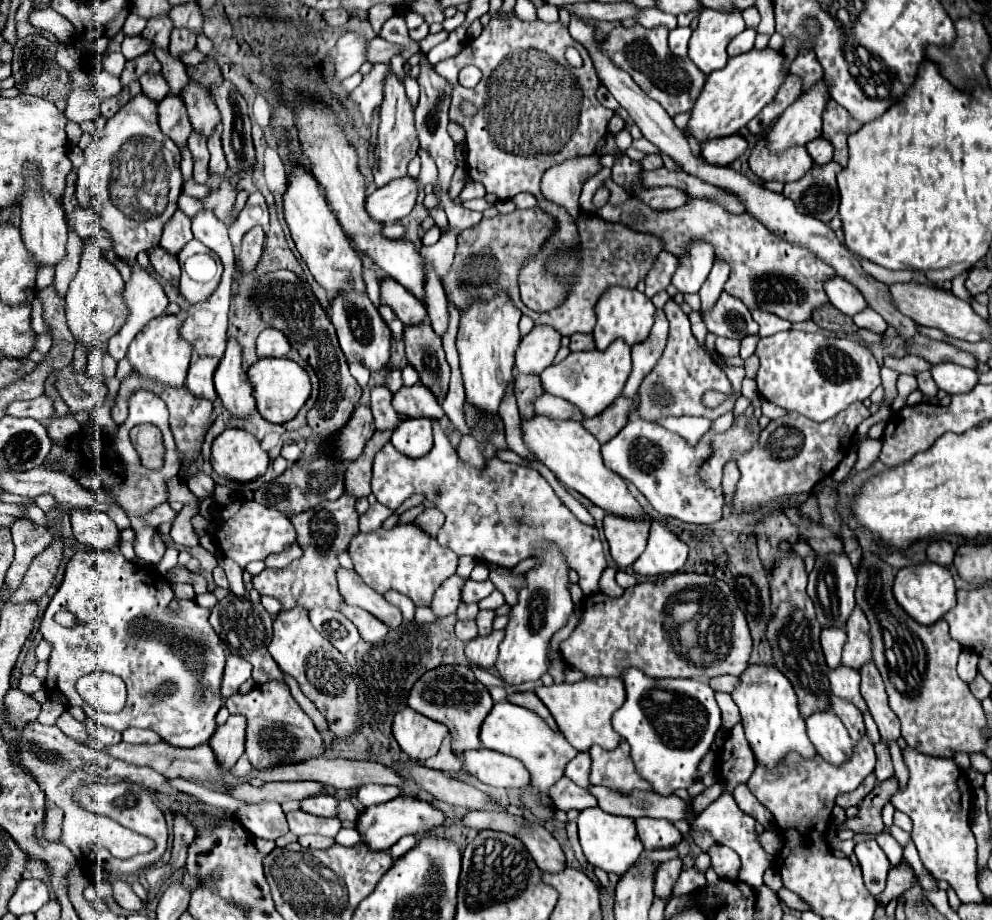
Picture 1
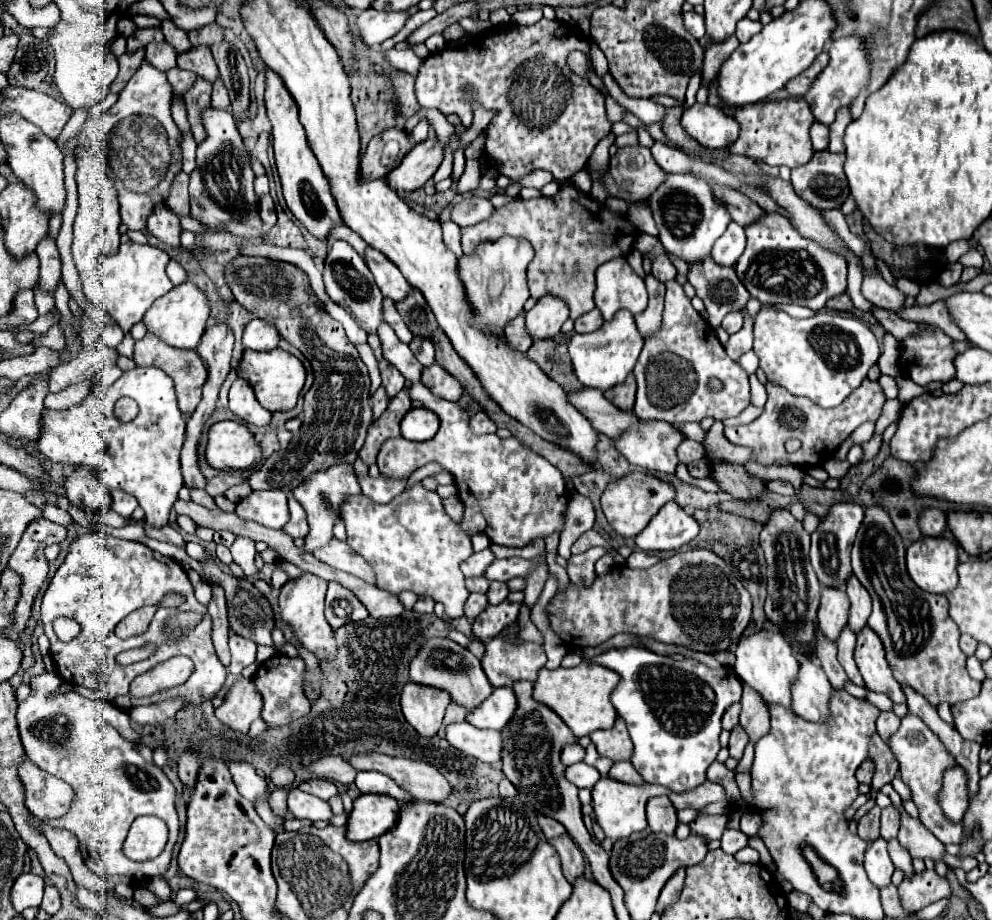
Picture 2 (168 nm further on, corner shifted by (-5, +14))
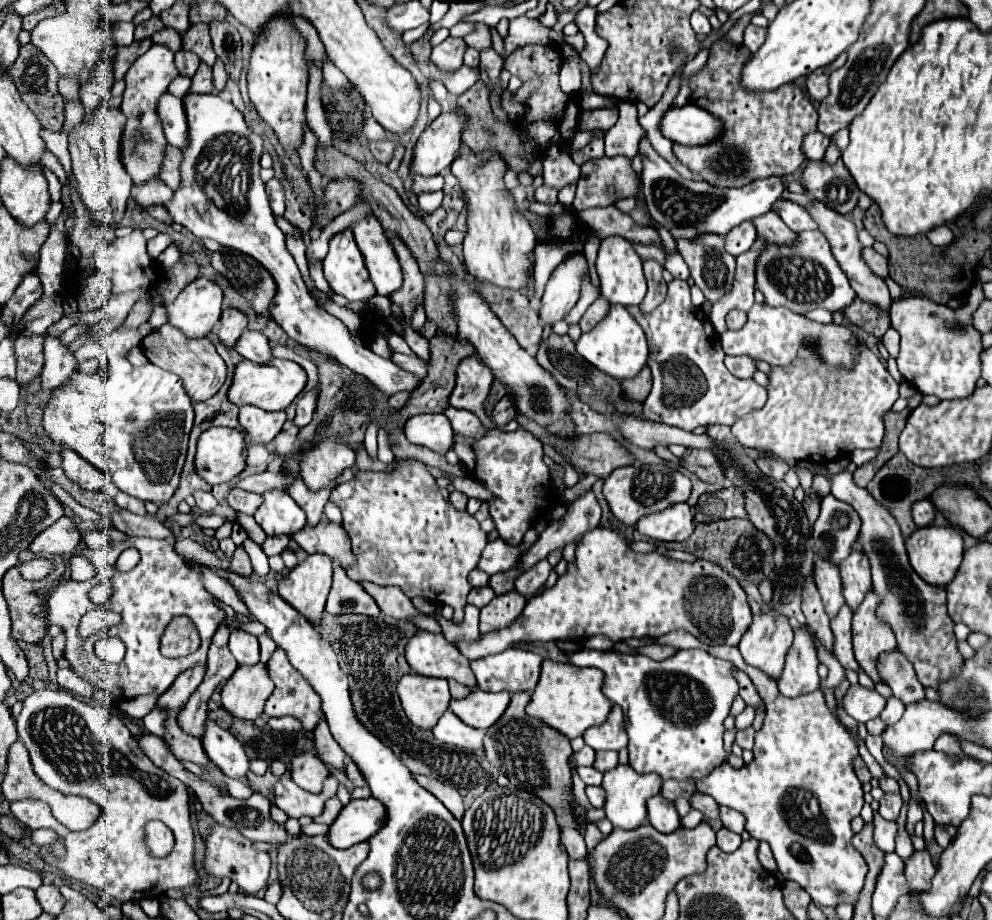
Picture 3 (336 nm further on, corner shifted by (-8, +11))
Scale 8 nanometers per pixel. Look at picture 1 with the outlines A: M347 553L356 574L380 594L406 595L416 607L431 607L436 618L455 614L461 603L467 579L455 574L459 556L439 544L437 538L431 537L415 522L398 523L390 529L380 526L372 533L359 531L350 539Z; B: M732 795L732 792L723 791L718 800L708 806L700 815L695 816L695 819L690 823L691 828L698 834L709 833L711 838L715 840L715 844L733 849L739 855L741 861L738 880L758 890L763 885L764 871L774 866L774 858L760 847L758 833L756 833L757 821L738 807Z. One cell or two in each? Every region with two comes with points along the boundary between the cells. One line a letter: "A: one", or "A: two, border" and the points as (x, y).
A: two, border (454, 574), (434, 592), (430, 603), (431, 606)
B: one

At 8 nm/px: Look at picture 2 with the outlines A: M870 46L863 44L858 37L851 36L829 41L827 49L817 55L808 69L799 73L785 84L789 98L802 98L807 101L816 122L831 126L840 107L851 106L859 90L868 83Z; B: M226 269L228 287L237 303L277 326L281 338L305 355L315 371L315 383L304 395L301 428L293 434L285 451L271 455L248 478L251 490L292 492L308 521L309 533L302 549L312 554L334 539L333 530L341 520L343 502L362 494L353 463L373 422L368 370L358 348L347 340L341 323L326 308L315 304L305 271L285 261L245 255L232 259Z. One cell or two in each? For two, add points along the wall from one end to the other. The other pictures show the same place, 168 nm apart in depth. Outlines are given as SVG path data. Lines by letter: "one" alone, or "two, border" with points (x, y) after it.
A: two, border (827, 49), (828, 60), (825, 66), (812, 80), (802, 98)
B: two, border (352, 465), (340, 463), (329, 467), (325, 471), (317, 471), (292, 491)

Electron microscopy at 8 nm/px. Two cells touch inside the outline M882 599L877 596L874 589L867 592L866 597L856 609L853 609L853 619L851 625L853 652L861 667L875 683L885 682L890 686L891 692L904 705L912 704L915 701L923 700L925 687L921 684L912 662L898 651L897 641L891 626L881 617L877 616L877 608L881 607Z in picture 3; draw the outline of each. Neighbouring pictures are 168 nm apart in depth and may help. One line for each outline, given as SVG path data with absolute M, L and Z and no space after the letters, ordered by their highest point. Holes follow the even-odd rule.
M874 589L867 592L862 603L853 609L851 625L853 652L858 665L875 683L883 682L877 672L879 654L897 648L893 629L877 616L881 602Z
M898 647L879 654L876 665L881 680L890 686L893 695L902 700L904 705L926 698L925 687L916 677L912 662L898 651Z

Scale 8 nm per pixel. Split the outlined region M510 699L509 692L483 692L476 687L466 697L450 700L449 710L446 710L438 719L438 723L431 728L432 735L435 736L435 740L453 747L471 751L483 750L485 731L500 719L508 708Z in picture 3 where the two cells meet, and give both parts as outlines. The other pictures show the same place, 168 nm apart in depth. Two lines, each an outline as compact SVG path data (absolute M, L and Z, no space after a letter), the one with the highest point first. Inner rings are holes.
M476 687L461 699L451 699L449 710L471 728L487 730L500 719L510 704L509 692L483 692Z
M446 710L431 728L435 740L465 750L483 750L485 730L471 728L454 712Z

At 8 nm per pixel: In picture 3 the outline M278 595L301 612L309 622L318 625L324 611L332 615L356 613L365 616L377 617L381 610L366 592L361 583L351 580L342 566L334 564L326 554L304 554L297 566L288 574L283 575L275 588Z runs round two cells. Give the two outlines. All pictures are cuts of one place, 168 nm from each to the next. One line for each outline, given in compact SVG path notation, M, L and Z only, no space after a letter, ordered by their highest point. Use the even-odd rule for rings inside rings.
M304 554L297 566L283 575L277 584L276 591L284 600L301 612L309 622L318 625L325 611L327 597L333 580L334 562L326 554Z
M334 564L333 580L325 611L332 615L356 613L377 617L381 610L361 583L351 580L342 566Z

